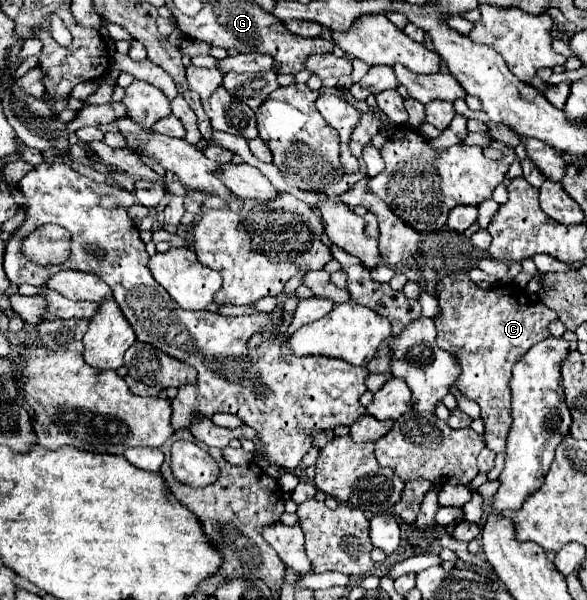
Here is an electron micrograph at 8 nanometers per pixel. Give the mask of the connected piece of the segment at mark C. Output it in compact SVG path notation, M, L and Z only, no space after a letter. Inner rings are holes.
M446 277L436 285L436 289L440 305L440 313L432 317L438 331L436 343L440 349L446 349L458 357L462 375L456 385L464 397L480 405L486 425L486 445L492 451L502 453L512 427L512 367L532 345L550 337L548 325L556 321L558 315L542 303L534 305L530 299L526 303L526 293L518 285L478 289L468 277L462 281Z

